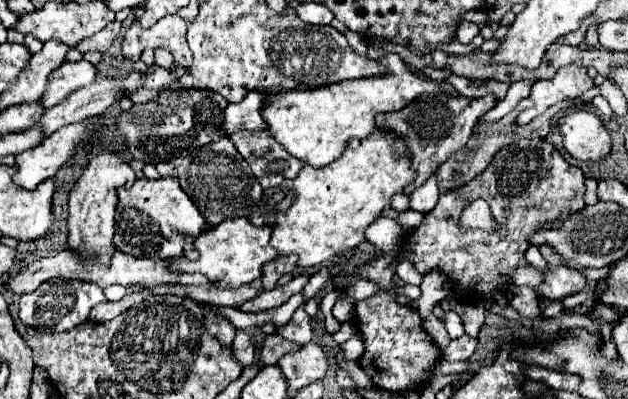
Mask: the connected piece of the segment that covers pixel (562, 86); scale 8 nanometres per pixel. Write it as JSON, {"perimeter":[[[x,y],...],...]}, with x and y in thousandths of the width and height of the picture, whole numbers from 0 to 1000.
{"perimeter":[[[901,163],[901,168],[889,173],[879,198],[854,203],[847,213],[844,248],[850,253],[850,263],[844,273],[831,278],[822,298],[822,308],[838,313],[850,293],[863,288],[882,258],[898,253],[898,248],[917,248],[939,218],[946,218],[946,198],[936,188],[936,173],[917,168],[917,163]]]}

